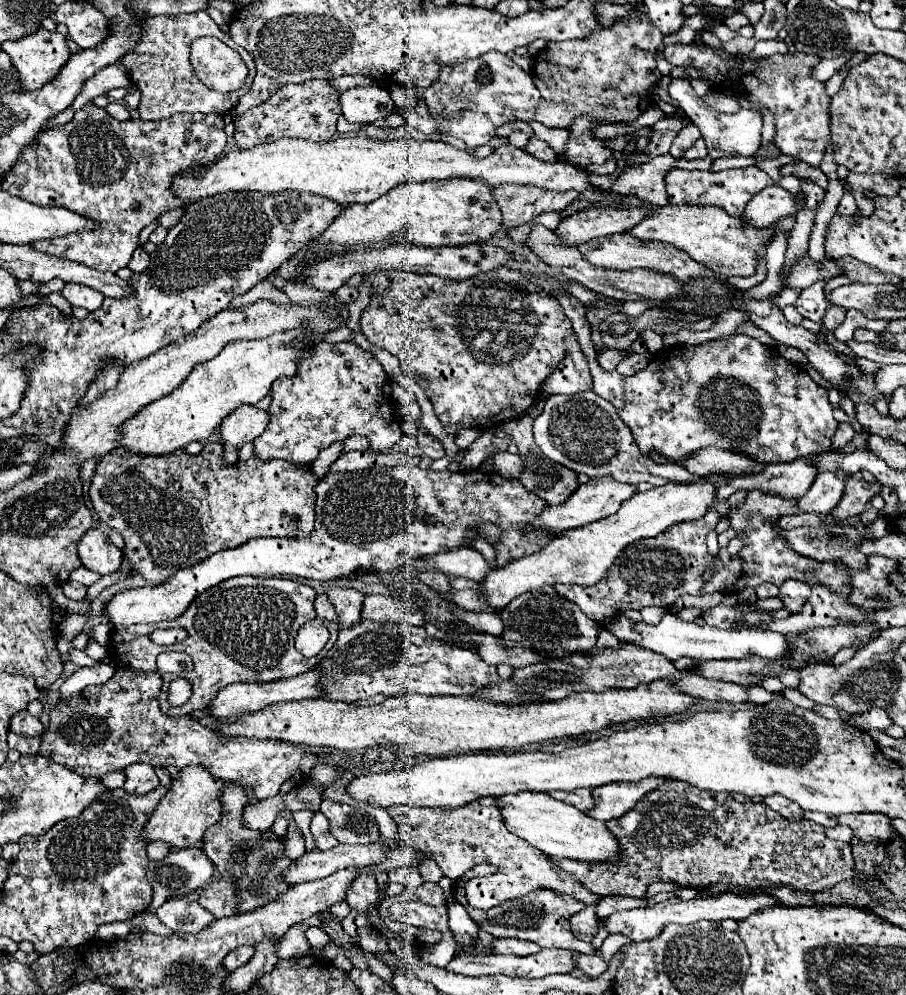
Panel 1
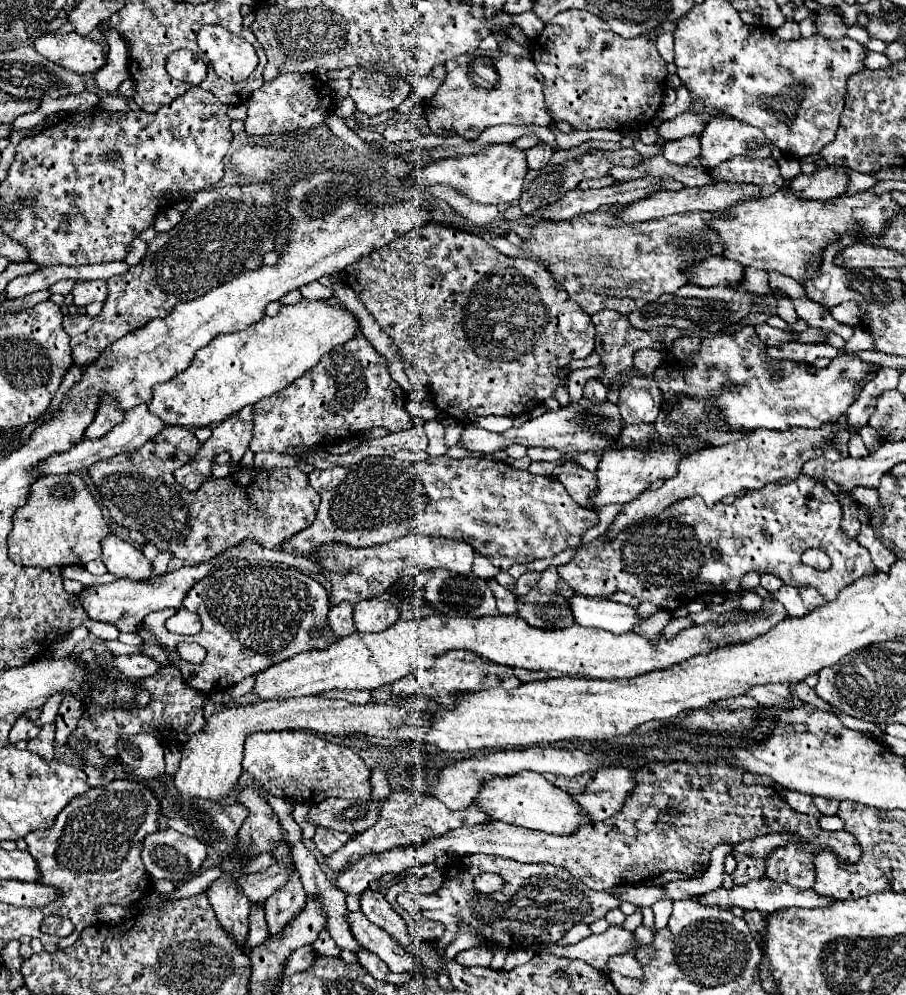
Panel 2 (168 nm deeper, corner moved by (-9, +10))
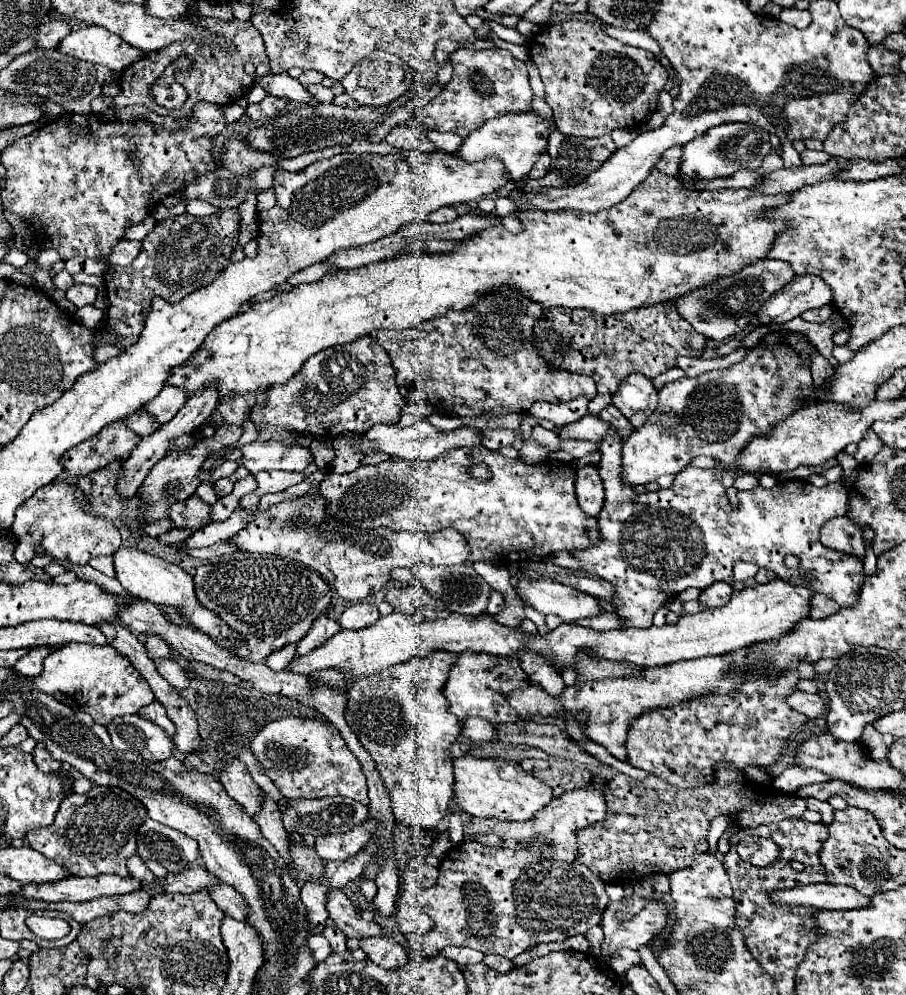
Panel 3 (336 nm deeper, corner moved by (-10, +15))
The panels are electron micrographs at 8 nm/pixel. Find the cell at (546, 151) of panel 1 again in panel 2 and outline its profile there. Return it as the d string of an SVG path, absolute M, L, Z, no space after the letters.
M539 144L535 148L529 148L527 150L527 162L529 162L529 168L531 170L541 170L543 166L549 164L553 156L553 148L549 144Z

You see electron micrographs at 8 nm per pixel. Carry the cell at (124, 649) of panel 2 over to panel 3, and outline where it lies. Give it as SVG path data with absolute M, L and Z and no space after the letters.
M150 635L146 639L146 651L150 653L150 659L158 659L158 657L170 657L170 647L166 645L166 641L162 641L162 637L154 637Z

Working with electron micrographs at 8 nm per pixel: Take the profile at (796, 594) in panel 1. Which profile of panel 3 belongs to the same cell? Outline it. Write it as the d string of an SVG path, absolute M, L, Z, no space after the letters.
M814 593L812 599L810 599L810 617L814 619L822 619L822 617L828 617L830 613L834 613L838 609L838 603L828 599L826 595L820 595L820 593Z

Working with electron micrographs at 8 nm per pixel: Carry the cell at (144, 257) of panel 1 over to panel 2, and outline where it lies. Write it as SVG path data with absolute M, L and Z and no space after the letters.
M135 238L135 240L131 242L131 246L129 246L129 254L125 256L125 262L127 262L129 266L135 266L135 264L139 264L139 260L145 256L145 252L147 252L147 242L143 242L141 238Z

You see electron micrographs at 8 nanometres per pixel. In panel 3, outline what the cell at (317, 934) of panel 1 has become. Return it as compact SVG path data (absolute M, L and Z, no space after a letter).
M326 927L322 931L322 935L330 941L330 947L332 947L334 953L342 953L342 951L348 949L346 947L346 937L344 937L344 933L338 927Z

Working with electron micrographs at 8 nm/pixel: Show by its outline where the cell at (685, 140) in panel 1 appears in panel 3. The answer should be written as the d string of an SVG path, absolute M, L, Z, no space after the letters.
M682 147L668 149L662 155L662 161L658 161L658 169L666 175L678 175L680 173L680 159L682 159Z

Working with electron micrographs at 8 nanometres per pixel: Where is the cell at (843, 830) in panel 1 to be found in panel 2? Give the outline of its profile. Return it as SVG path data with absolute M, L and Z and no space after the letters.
M821 816L821 818L819 818L819 824L821 824L821 828L831 830L831 832L843 830L843 820L837 818L837 816Z

